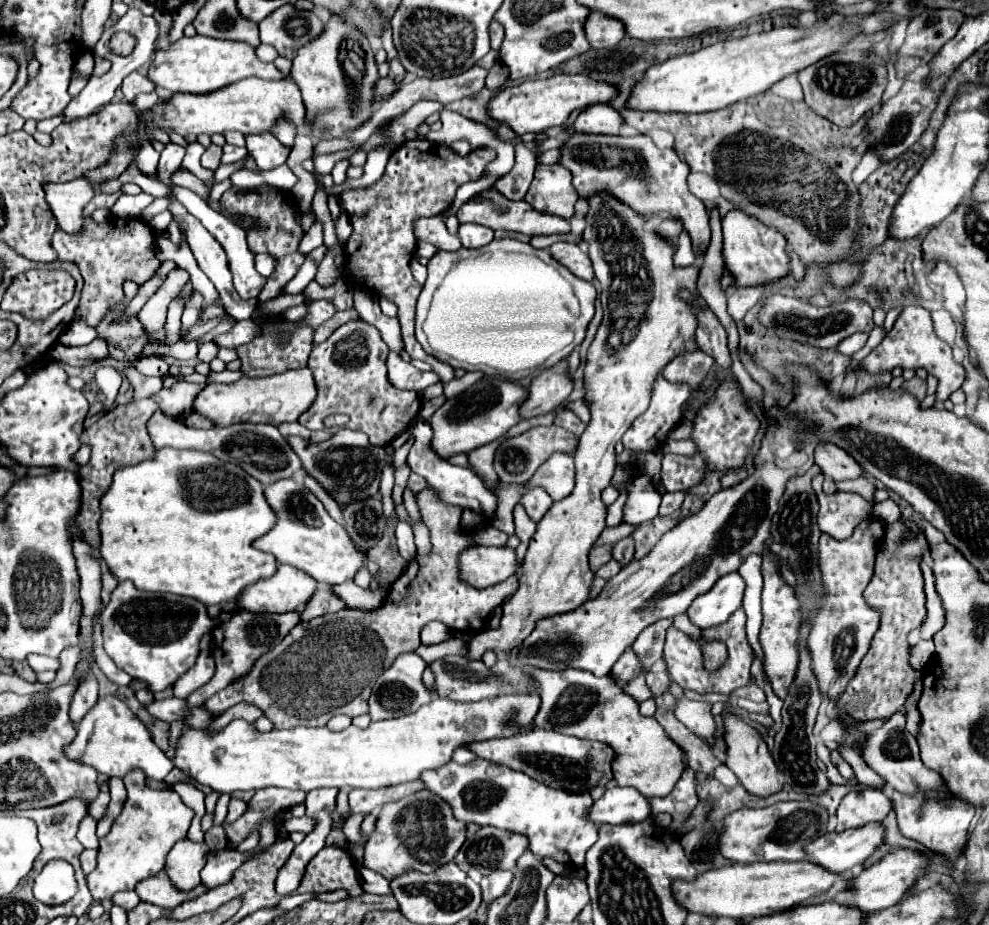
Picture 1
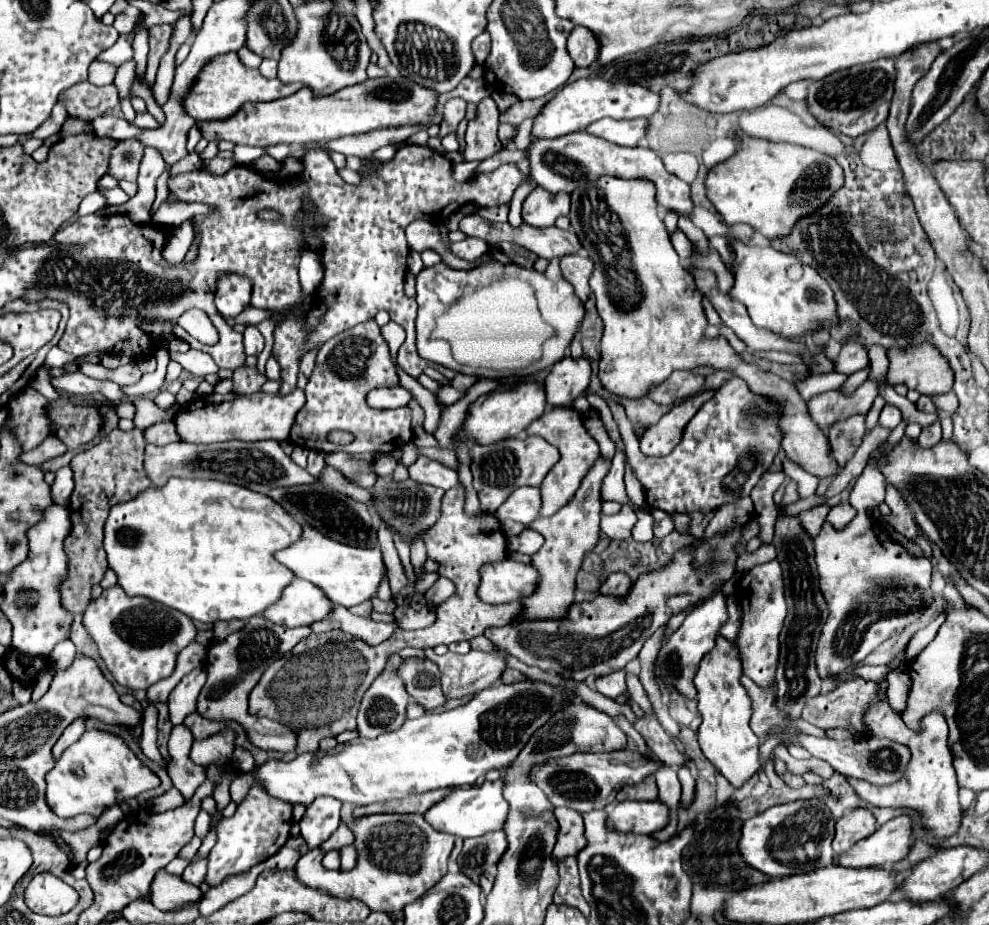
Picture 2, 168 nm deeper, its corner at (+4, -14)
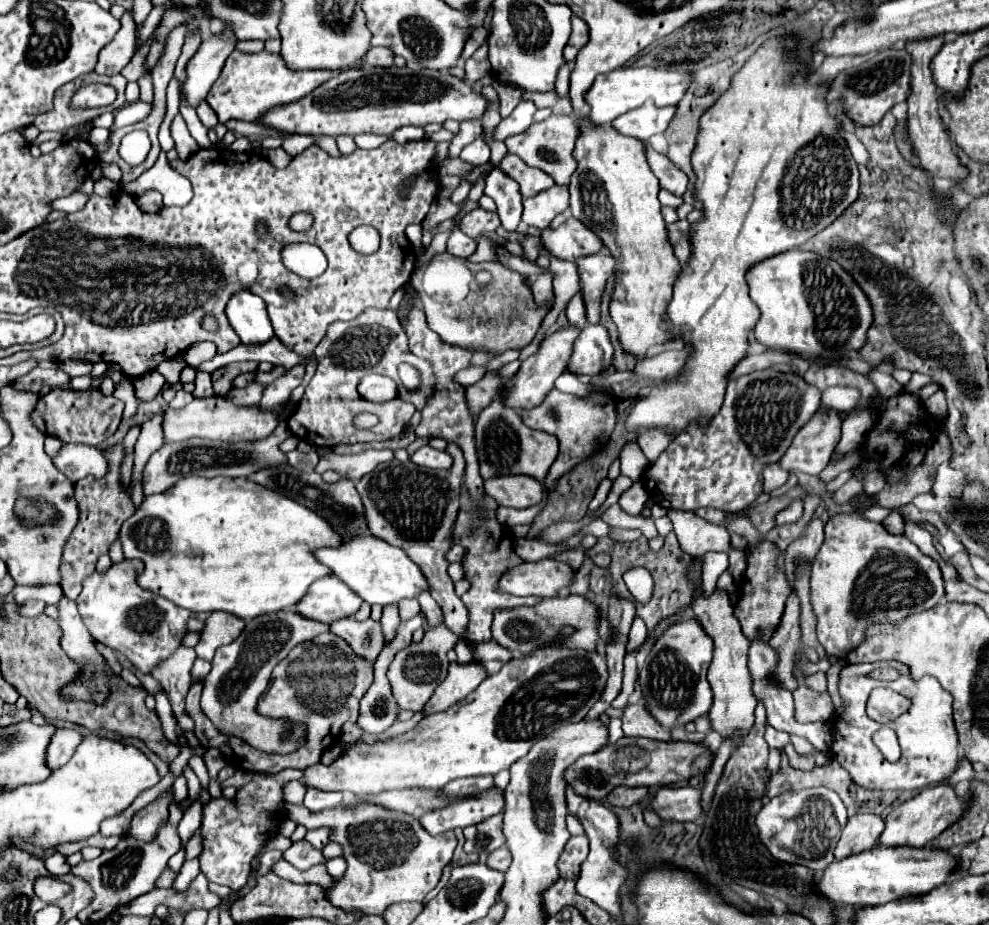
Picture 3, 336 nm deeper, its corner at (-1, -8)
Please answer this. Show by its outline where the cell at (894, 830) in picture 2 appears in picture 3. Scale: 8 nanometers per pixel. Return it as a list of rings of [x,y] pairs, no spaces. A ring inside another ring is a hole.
[[[940,784],[940,786],[924,788],[920,794],[916,794],[914,798],[910,798],[904,804],[900,804],[898,808],[894,808],[886,816],[886,828],[880,834],[878,846],[890,846],[890,848],[898,848],[898,846],[924,848],[944,828],[948,828],[954,820],[958,820],[960,814],[962,814],[962,810],[964,810],[964,802],[956,798],[956,794],[954,794],[954,790],[950,786]]]

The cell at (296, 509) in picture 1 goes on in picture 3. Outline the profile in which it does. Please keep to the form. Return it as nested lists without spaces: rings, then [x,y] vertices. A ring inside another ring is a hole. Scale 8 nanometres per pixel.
[[[368,534],[358,538],[348,538],[336,548],[318,548],[314,550],[318,562],[326,564],[330,572],[342,580],[352,592],[356,592],[368,604],[392,604],[402,598],[414,598],[420,590],[428,588],[420,568],[406,556],[404,550],[390,546],[388,542]]]

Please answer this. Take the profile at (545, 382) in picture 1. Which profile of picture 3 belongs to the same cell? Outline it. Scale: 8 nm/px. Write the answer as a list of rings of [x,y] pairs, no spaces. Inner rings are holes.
[[[588,324],[574,342],[568,372],[576,376],[596,376],[610,366],[612,354],[614,350],[606,328],[600,324]]]

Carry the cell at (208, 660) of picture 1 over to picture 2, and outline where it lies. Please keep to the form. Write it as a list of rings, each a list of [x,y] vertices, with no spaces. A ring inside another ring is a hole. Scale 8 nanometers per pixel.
[[[195,668],[183,680],[173,688],[169,696],[169,718],[173,726],[183,723],[183,718],[191,712],[195,712],[197,696],[203,688],[207,679],[207,673],[204,668]]]

